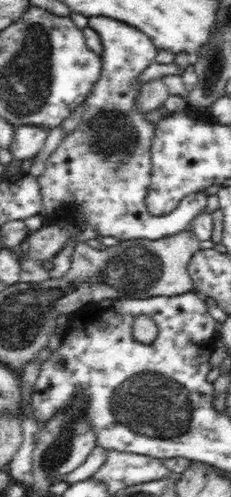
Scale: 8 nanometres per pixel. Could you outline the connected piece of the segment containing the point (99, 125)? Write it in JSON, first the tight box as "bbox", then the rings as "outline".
{"bbox":[36,17,207,240],"outline":[[[92,17],[88,18],[88,27],[98,32],[103,43],[102,73],[93,90],[86,98],[84,105],[84,116],[81,123],[74,132],[71,132],[62,140],[62,143],[49,157],[45,157],[45,168],[42,174],[36,177],[40,194],[42,195],[42,210],[40,215],[43,218],[53,218],[53,220],[66,220],[68,222],[75,218],[72,210],[82,209],[84,213],[84,223],[98,231],[98,237],[116,237],[118,240],[128,240],[134,238],[148,238],[148,240],[158,240],[165,236],[172,236],[179,232],[186,231],[189,222],[197,217],[207,206],[207,193],[194,192],[184,196],[178,206],[170,213],[164,215],[154,215],[150,213],[146,206],[146,197],[151,183],[151,153],[154,142],[155,124],[144,119],[144,112],[136,112],[134,103],[140,87],[135,86],[135,81],[145,69],[155,62],[157,50],[152,40],[135,26],[119,22],[112,18]]]}

